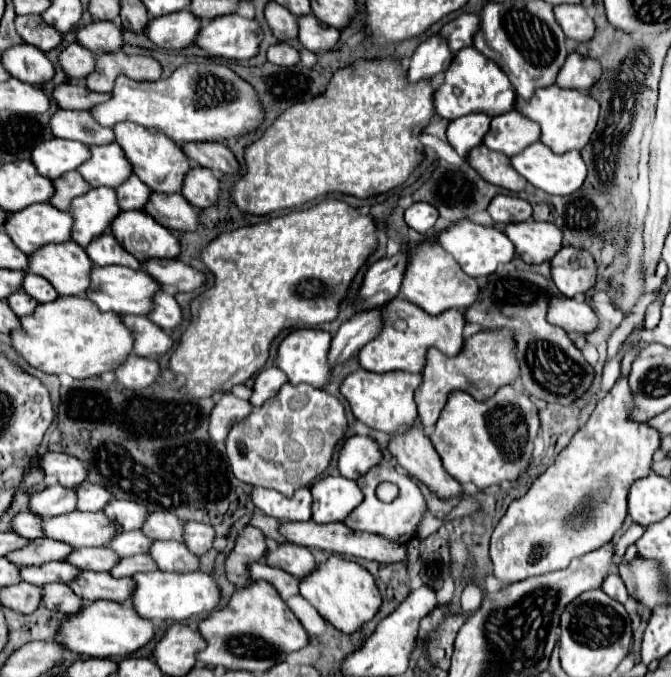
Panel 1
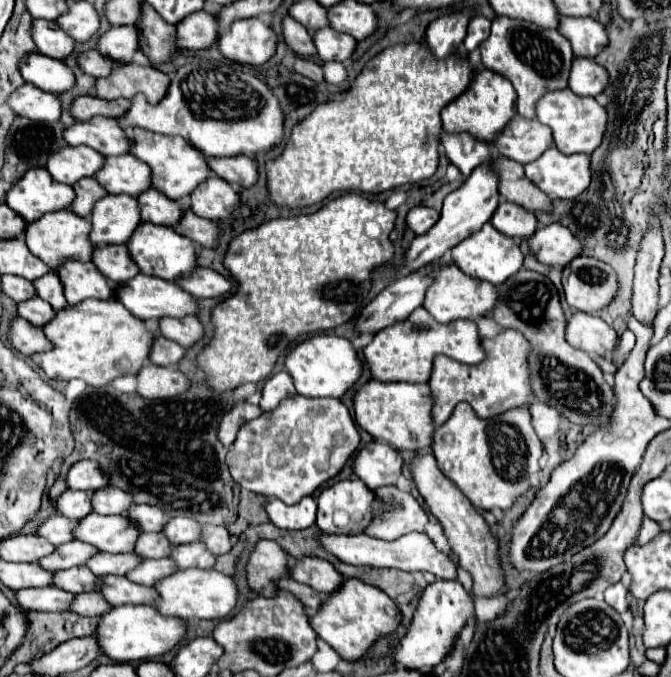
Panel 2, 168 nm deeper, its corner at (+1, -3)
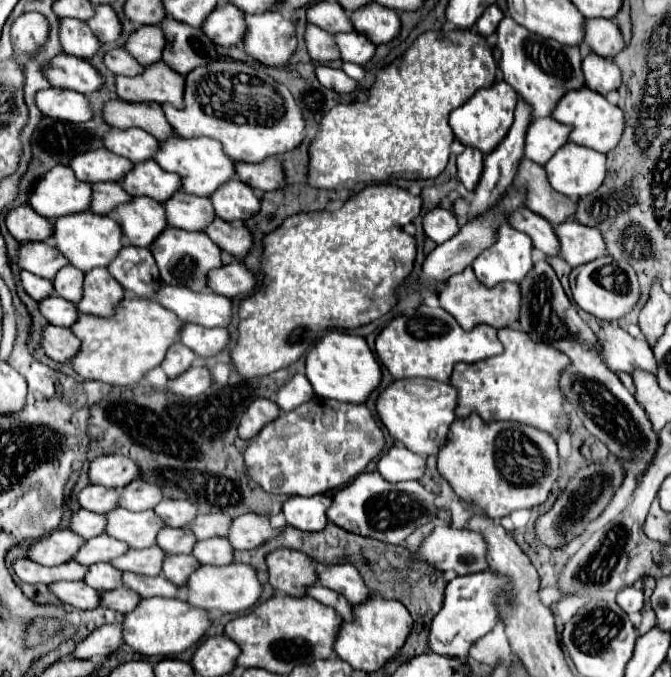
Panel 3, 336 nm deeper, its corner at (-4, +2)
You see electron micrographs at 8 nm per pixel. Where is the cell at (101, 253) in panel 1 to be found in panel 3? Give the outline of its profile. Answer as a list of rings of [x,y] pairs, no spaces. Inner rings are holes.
[[[122,247],[116,259],[108,265],[108,271],[126,291],[136,293],[138,297],[152,299],[156,285],[160,285],[160,273],[156,261],[148,249]]]

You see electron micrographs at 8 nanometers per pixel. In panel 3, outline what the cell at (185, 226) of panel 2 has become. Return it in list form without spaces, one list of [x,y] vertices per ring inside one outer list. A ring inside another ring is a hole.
[[[220,217],[212,221],[204,233],[226,253],[242,259],[252,247],[252,235],[244,225],[232,225]]]

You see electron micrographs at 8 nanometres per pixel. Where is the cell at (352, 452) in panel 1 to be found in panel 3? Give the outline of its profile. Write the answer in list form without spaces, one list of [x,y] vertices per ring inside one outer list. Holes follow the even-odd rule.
[[[396,443],[376,461],[376,471],[388,483],[420,479],[420,475],[424,473],[424,457],[418,453],[412,453],[402,443],[400,445]]]

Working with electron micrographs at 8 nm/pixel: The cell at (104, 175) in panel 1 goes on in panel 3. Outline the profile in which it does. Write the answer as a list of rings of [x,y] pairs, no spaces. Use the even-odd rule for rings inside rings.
[[[142,161],[136,163],[122,179],[120,179],[122,189],[136,197],[136,195],[146,195],[152,197],[160,203],[164,203],[172,193],[180,191],[180,177],[176,173],[168,173],[156,165],[156,161]]]

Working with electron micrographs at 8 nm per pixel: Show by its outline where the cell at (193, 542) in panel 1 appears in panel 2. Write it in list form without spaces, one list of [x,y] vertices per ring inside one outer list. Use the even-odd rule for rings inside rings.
[[[203,526],[203,538],[201,538],[207,548],[219,556],[219,554],[225,554],[231,550],[231,534],[225,526]]]

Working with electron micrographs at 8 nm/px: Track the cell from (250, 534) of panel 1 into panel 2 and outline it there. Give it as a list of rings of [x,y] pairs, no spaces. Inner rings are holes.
[[[259,540],[249,564],[247,578],[253,592],[259,596],[277,596],[277,580],[287,574],[287,552],[271,540]]]

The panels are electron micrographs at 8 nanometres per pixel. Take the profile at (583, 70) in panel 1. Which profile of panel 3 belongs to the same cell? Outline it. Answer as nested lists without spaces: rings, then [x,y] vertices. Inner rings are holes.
[[[588,53],[582,59],[582,73],[586,77],[586,85],[600,95],[606,95],[612,89],[620,87],[620,69],[612,59],[604,59],[596,53]]]

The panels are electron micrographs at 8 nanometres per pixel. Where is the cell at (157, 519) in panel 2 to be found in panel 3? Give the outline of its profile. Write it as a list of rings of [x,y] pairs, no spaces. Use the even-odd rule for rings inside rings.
[[[164,499],[154,507],[154,513],[164,521],[168,527],[186,527],[192,517],[198,515],[196,505],[190,501],[176,501],[176,499]]]

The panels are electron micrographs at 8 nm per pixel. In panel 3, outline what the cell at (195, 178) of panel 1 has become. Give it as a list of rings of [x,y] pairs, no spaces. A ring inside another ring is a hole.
[[[230,179],[224,185],[220,185],[210,195],[214,213],[224,221],[244,221],[258,213],[260,201],[254,195],[248,185],[244,185],[238,179]]]

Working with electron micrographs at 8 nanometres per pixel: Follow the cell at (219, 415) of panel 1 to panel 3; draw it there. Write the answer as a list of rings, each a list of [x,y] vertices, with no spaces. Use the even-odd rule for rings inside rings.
[[[256,399],[252,405],[242,413],[240,425],[238,425],[238,437],[240,439],[252,439],[268,421],[276,419],[280,413],[280,407],[270,399]]]

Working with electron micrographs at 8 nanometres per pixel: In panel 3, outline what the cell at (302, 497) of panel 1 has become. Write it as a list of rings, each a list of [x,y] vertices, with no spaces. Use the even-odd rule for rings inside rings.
[[[326,495],[288,497],[282,505],[282,513],[286,517],[286,523],[300,531],[322,531],[328,523],[326,509],[330,503],[332,499]]]

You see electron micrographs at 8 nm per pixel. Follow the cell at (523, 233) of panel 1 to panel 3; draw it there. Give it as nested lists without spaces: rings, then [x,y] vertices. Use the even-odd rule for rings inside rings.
[[[564,221],[556,227],[560,241],[560,257],[570,265],[584,265],[600,255],[606,255],[606,245],[598,229],[580,225],[576,221]]]

